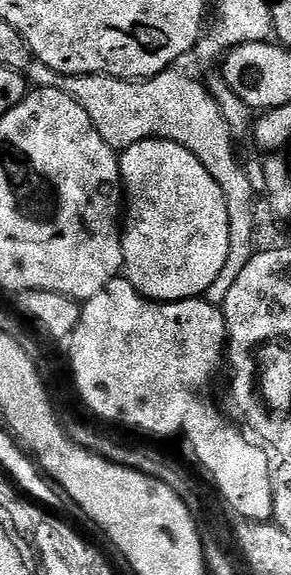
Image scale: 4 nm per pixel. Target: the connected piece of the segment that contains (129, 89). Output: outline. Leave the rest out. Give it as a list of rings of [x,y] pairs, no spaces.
[[[37,62],[30,65],[28,80],[31,85],[64,90],[64,94],[76,98],[76,102],[80,102],[80,106],[84,106],[84,110],[88,110],[88,118],[92,118],[92,126],[96,126],[96,130],[100,130],[100,138],[104,138],[104,142],[108,142],[108,146],[112,146],[114,151],[119,154],[125,152],[127,148],[136,146],[136,142],[171,140],[184,146],[184,150],[196,154],[196,158],[200,158],[204,170],[208,170],[208,174],[212,174],[212,178],[216,178],[216,182],[220,186],[220,194],[224,194],[224,202],[228,206],[228,234],[230,235],[228,262],[224,262],[224,270],[220,270],[220,278],[216,278],[216,282],[212,282],[212,286],[208,286],[204,297],[208,303],[221,306],[224,298],[228,298],[228,290],[232,290],[237,276],[243,272],[244,266],[248,266],[248,262],[252,262],[256,251],[254,233],[259,224],[258,216],[254,213],[256,195],[251,183],[248,182],[245,167],[241,163],[238,165],[238,156],[234,153],[236,143],[230,136],[228,122],[224,122],[224,114],[220,114],[220,106],[212,98],[209,87],[205,83],[197,84],[196,81],[181,76],[178,70],[167,70],[161,72],[159,76],[143,80],[120,80],[117,76],[65,76],[63,72],[53,72],[48,66]]]

